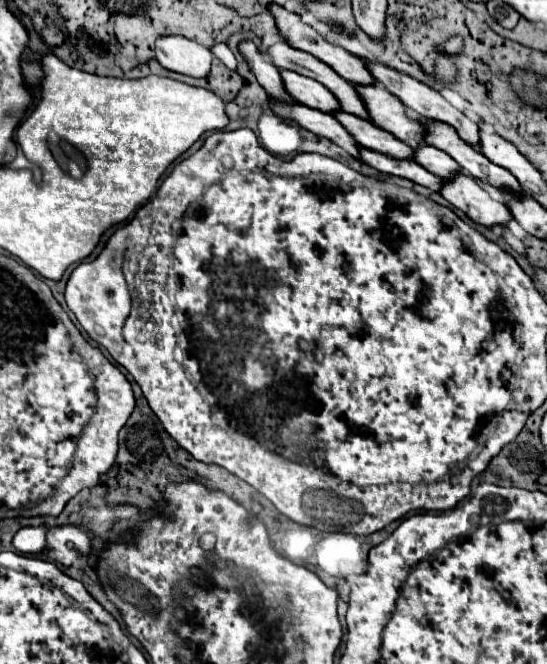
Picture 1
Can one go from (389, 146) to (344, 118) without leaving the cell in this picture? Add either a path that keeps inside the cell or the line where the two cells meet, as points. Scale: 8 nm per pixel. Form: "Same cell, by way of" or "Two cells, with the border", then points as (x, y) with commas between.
Same cell, by way of (366, 138)

